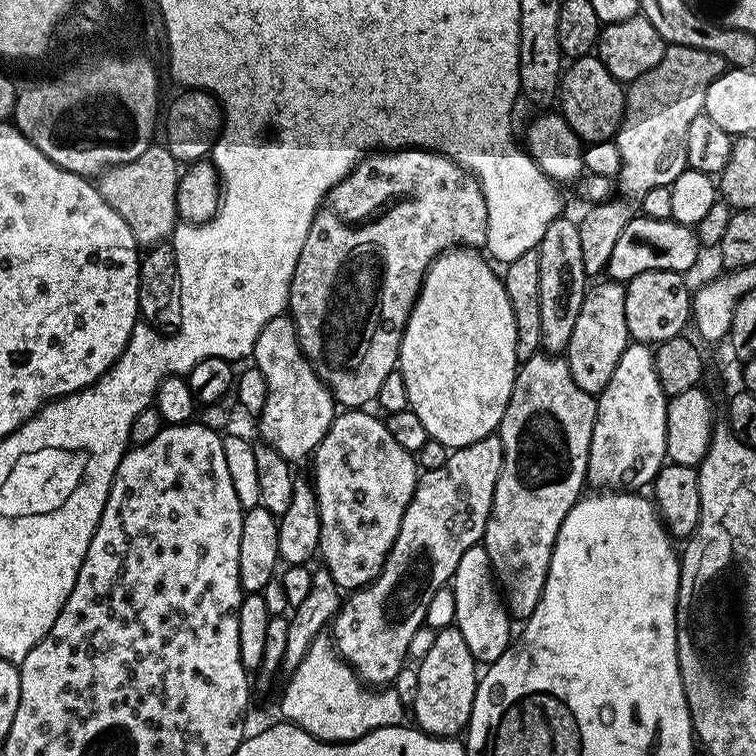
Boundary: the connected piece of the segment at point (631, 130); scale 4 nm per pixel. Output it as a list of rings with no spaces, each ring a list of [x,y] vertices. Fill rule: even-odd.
[[[669,44],[658,66],[631,81],[626,92],[624,120],[614,139],[618,154],[622,154],[618,185],[632,202],[638,202],[654,186],[671,186],[674,178],[688,167],[686,130],[703,113],[710,82],[725,70],[724,59],[710,54],[710,50]]]

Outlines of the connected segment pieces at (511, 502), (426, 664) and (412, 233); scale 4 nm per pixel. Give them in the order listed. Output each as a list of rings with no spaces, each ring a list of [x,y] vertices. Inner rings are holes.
[[[541,350],[516,369],[514,390],[498,429],[502,442],[502,470],[498,474],[498,486],[494,486],[494,502],[490,506],[482,541],[492,563],[495,579],[502,589],[508,615],[513,621],[523,622],[530,618],[530,614],[534,614],[546,586],[558,530],[566,514],[570,514],[585,491],[583,488],[586,488],[588,478],[588,455],[590,438],[594,434],[596,401],[597,397],[593,393],[582,390],[582,386],[574,382],[568,361],[563,355]]]
[[[455,626],[442,629],[425,650],[420,669],[416,672],[416,697],[412,704],[410,700],[411,715],[412,712],[416,715],[415,727],[429,736],[459,737],[470,722],[477,683],[478,663],[466,646],[466,639]]]
[[[401,148],[399,150],[376,150],[358,161],[356,167],[338,186],[334,186],[321,202],[319,210],[314,214],[314,222],[310,222],[310,234],[306,234],[306,242],[302,245],[302,254],[298,254],[298,266],[294,266],[294,278],[290,278],[290,294],[288,295],[287,311],[290,313],[300,348],[304,356],[312,364],[312,369],[320,376],[337,405],[348,410],[360,410],[376,399],[378,390],[382,390],[382,382],[386,377],[397,371],[400,362],[400,343],[406,322],[416,305],[416,295],[428,273],[428,266],[436,257],[450,248],[479,249],[480,244],[488,240],[488,200],[486,189],[482,187],[470,172],[449,156],[441,152],[430,152],[427,148]]]

